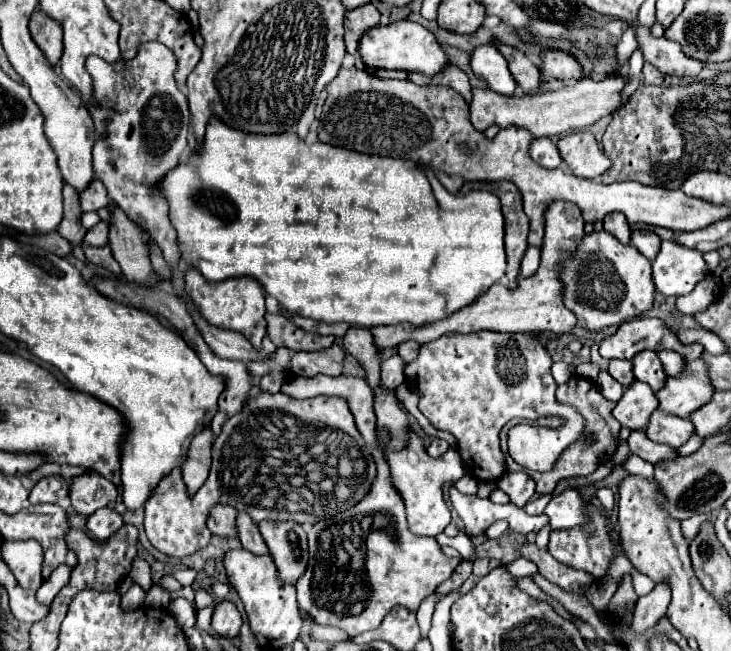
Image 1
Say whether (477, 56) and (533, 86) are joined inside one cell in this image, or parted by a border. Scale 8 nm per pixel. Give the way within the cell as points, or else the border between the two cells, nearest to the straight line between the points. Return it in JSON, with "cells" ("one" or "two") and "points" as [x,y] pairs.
{"cells":"two","points":[[496,46],[497,50],[507,61],[509,70],[518,84],[518,88]]}

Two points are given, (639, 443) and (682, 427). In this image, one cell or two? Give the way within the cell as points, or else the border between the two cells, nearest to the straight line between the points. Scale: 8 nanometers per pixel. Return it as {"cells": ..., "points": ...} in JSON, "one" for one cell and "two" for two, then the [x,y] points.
{"cells":"two","points":[[644,429],[649,440],[659,444],[666,444],[675,449]]}

